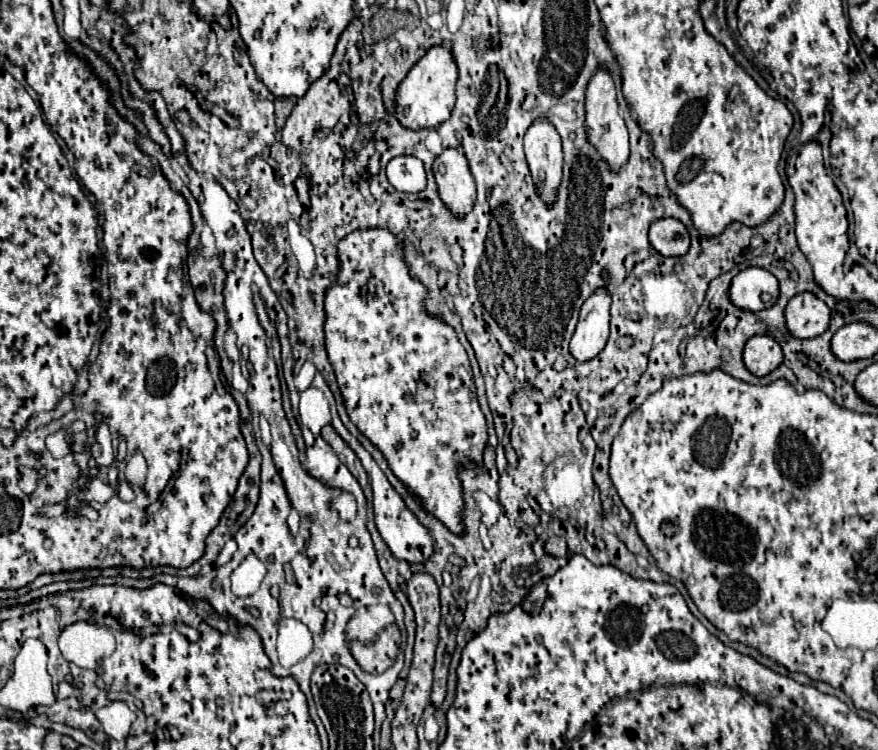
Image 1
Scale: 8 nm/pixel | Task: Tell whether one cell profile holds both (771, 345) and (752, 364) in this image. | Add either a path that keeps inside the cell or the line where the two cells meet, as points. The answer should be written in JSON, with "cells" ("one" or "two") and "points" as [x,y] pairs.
{"cells":"one","points":[[751,364]]}

